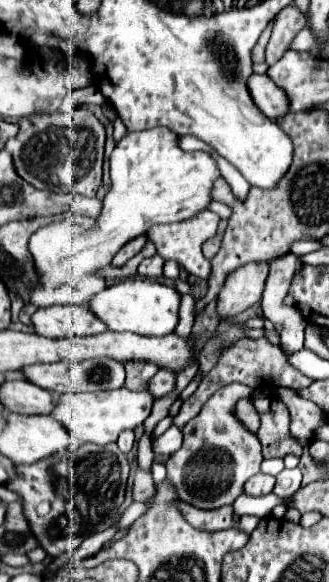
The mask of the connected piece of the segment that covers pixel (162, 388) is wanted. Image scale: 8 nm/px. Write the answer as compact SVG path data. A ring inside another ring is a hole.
M159 368L159 372L149 380L149 394L155 398L165 396L175 388L175 374L167 368Z

